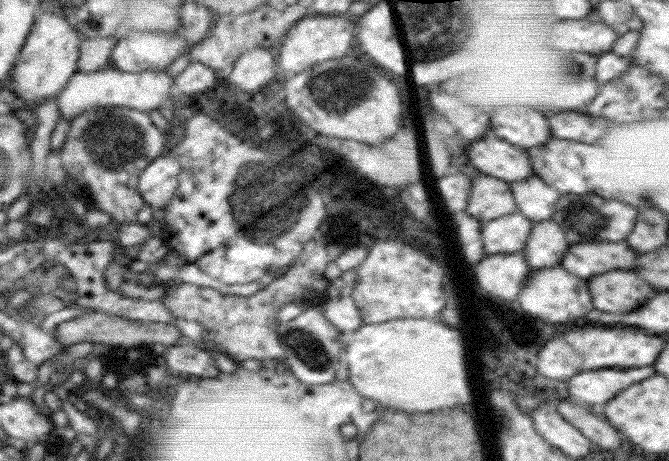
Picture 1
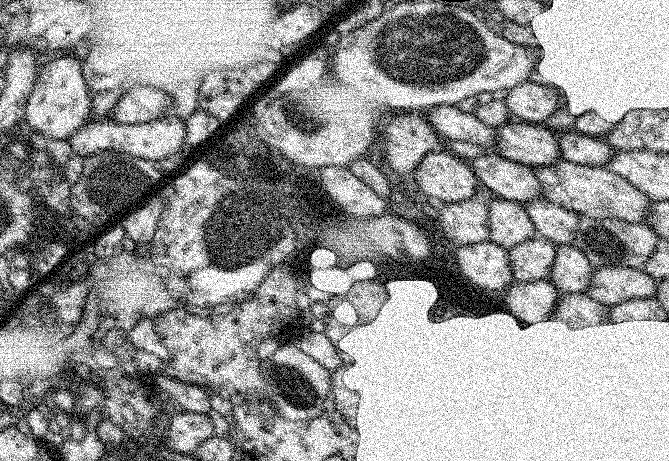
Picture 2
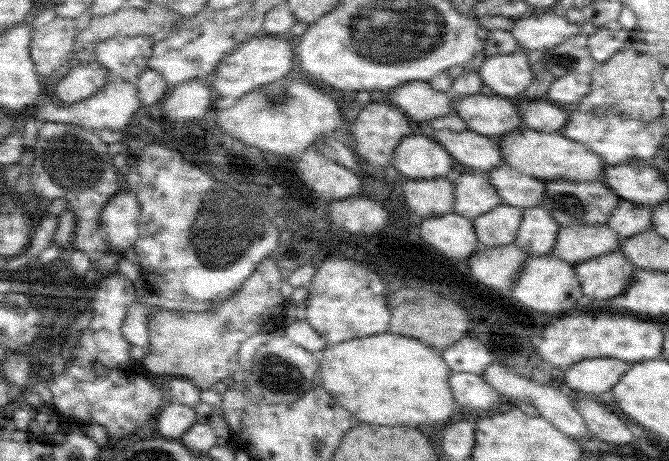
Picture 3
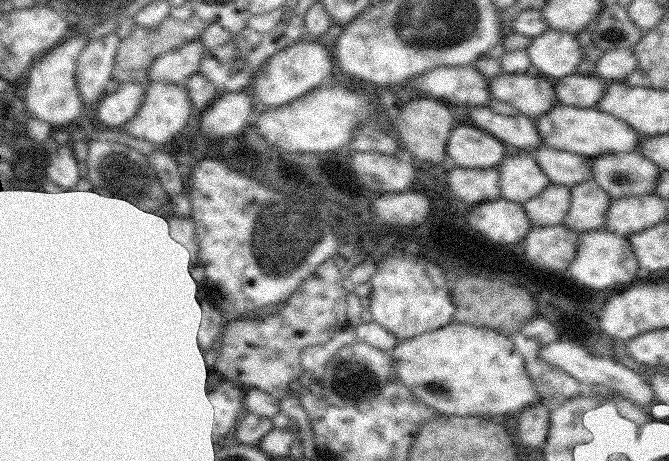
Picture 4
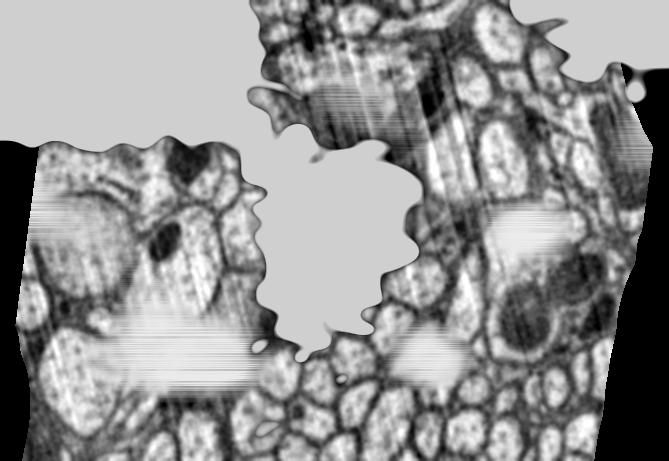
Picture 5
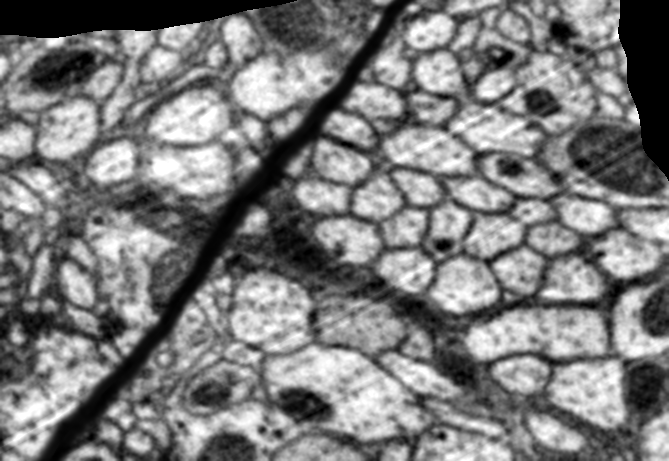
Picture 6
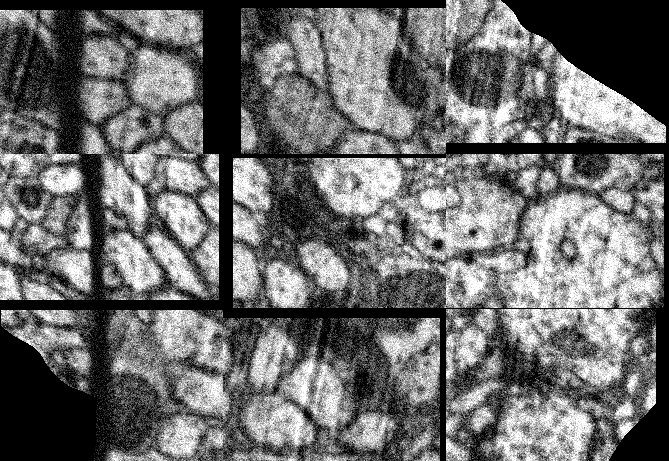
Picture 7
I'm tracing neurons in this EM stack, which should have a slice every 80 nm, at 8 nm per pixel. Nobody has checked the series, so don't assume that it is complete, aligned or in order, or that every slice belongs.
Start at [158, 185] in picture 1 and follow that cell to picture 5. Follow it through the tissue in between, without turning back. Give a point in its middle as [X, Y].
[356, 18]

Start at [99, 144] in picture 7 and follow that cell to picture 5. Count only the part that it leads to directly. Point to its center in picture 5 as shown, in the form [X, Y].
[338, 456]

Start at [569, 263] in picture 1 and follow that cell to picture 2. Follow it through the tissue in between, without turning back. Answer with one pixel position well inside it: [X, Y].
[610, 286]

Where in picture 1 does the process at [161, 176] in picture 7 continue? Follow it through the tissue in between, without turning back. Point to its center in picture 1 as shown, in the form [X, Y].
[490, 199]

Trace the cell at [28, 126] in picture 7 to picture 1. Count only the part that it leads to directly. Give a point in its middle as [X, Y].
[636, 97]

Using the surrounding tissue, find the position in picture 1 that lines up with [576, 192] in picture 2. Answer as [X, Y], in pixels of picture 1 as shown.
[554, 166]

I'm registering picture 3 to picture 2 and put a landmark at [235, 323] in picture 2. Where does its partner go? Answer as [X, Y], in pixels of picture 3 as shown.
[223, 317]

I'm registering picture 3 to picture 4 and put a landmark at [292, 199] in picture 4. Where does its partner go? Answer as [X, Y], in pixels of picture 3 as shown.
[237, 196]

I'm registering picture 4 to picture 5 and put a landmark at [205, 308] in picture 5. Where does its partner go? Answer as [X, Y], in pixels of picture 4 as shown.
[496, 335]

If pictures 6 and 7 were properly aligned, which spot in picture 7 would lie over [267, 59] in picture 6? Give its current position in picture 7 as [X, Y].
[174, 401]

